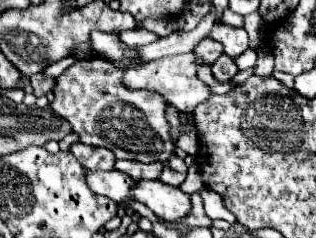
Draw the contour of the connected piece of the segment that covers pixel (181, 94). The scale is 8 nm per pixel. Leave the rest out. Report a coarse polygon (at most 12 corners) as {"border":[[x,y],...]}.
{"border":[[193,53],[125,69],[129,89],[163,95],[179,111],[211,97]]}

